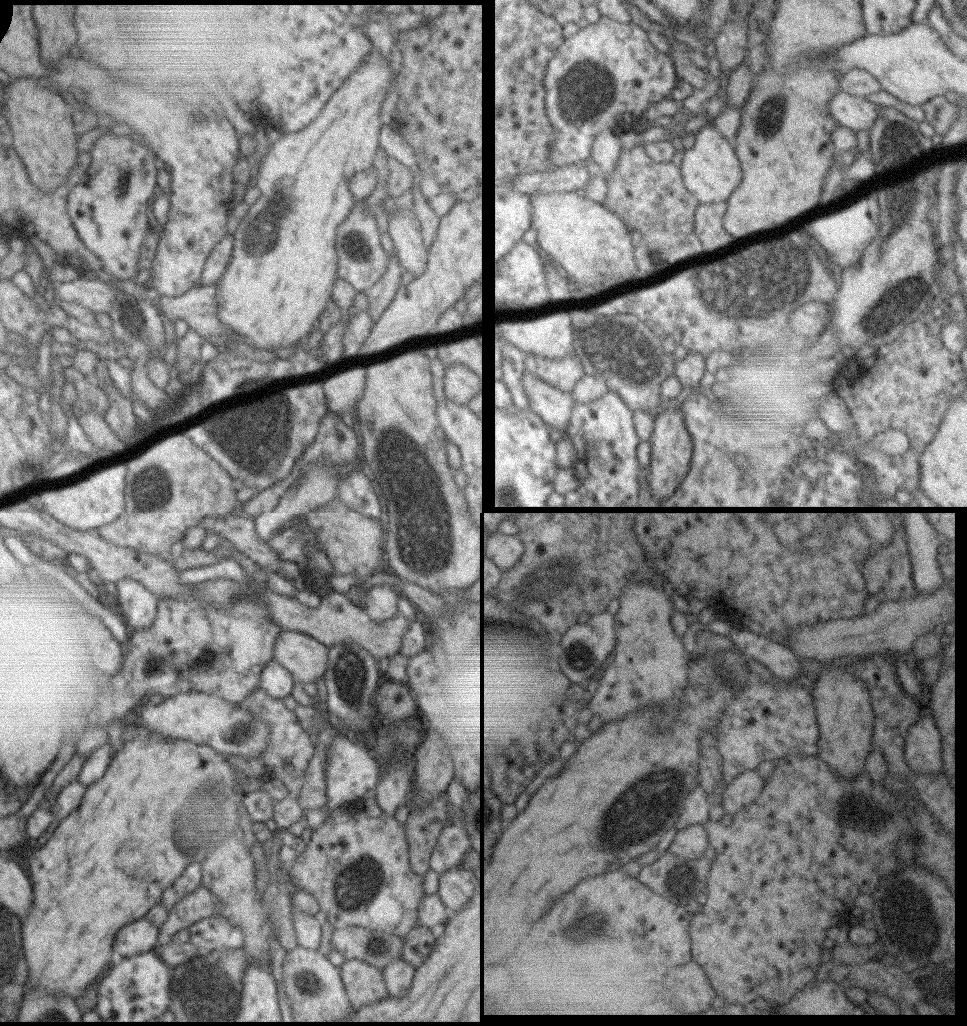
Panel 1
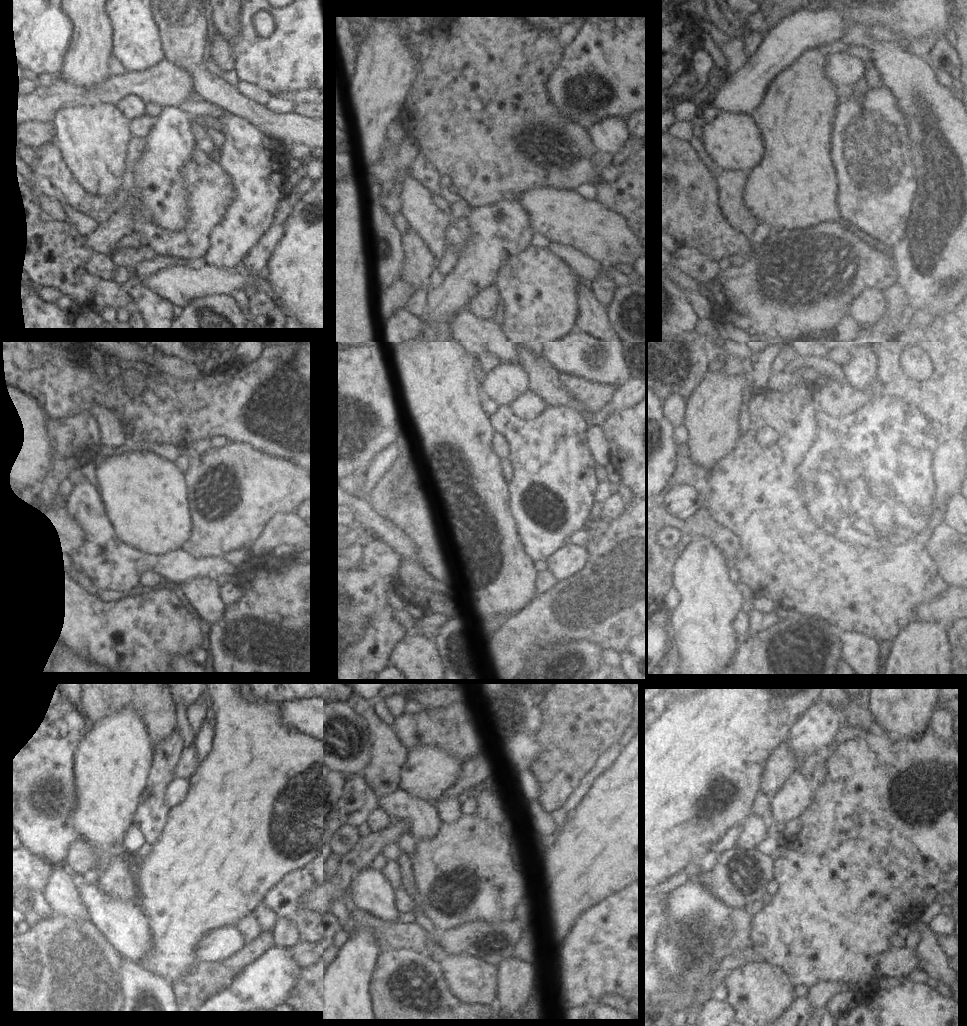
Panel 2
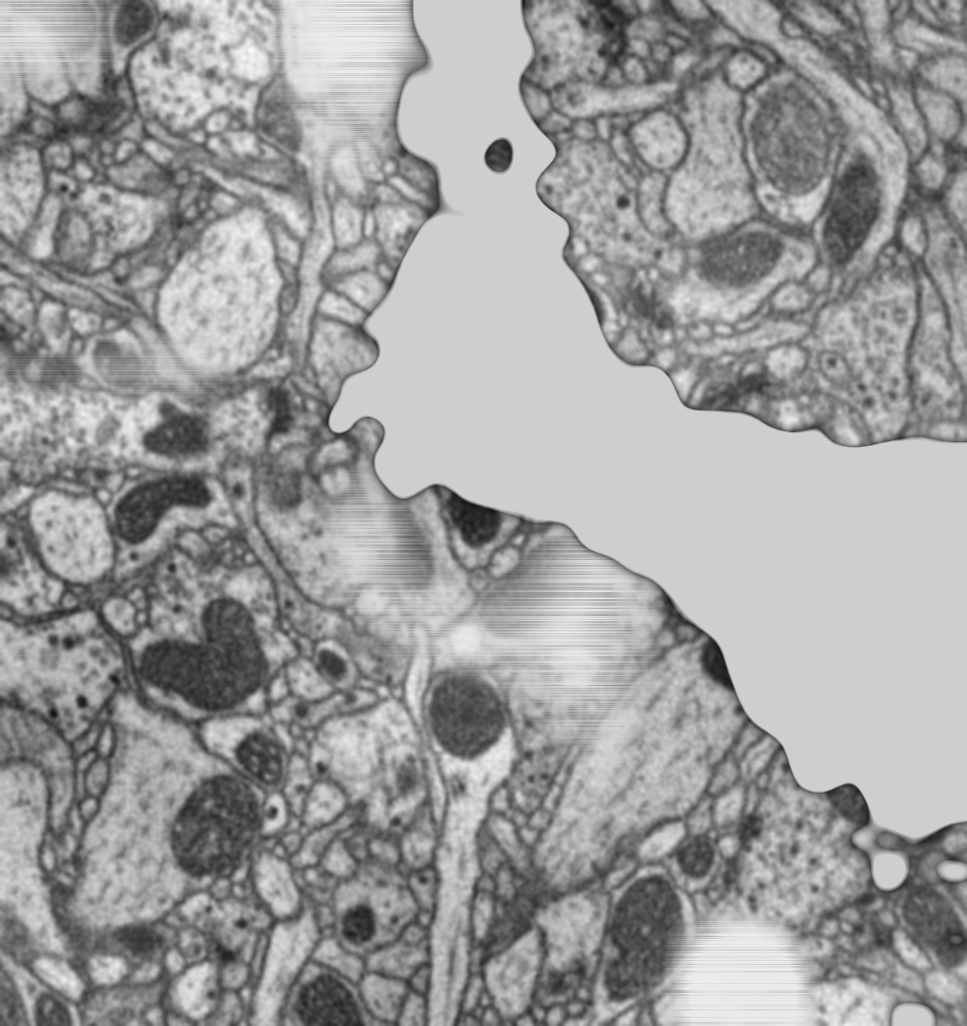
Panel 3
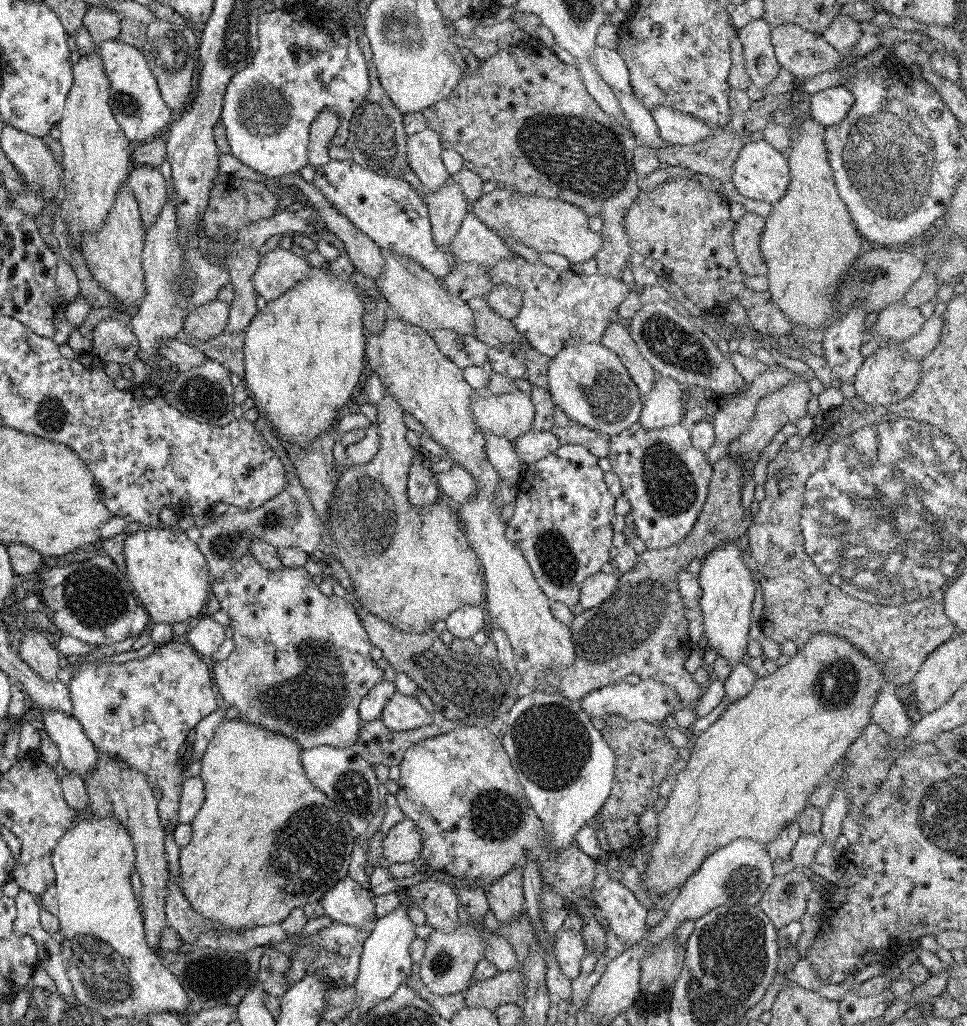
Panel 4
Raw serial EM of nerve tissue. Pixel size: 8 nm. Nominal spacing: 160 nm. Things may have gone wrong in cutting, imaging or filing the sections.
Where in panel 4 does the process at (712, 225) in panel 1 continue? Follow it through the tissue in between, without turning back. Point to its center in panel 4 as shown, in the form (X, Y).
(747, 236)

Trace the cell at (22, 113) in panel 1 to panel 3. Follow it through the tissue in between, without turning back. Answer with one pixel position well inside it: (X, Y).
(11, 184)

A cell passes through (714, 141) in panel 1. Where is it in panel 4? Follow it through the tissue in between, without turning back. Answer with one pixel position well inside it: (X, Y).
(761, 173)

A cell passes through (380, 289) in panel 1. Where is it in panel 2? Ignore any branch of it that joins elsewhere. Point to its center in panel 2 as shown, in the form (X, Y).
(419, 263)

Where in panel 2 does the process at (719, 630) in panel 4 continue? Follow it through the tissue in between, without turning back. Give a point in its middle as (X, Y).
(703, 624)

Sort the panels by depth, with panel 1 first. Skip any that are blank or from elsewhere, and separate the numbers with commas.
1, 2, 3, 4

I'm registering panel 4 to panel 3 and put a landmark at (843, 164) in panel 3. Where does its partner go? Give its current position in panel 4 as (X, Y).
(933, 197)

